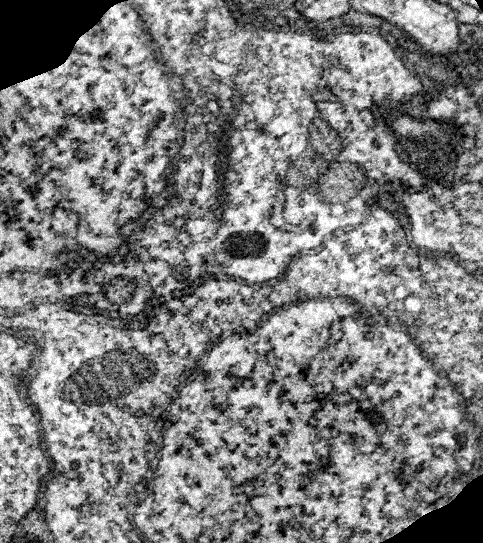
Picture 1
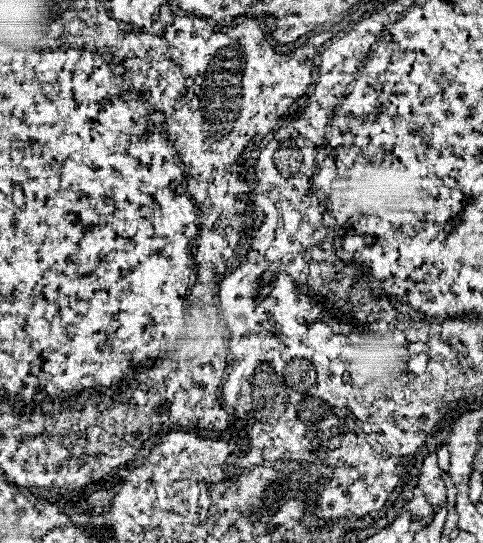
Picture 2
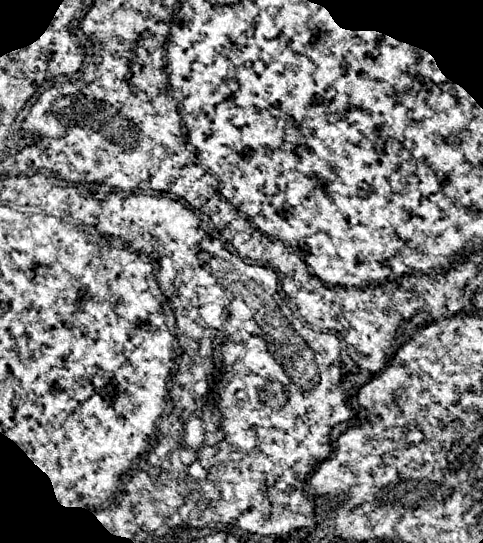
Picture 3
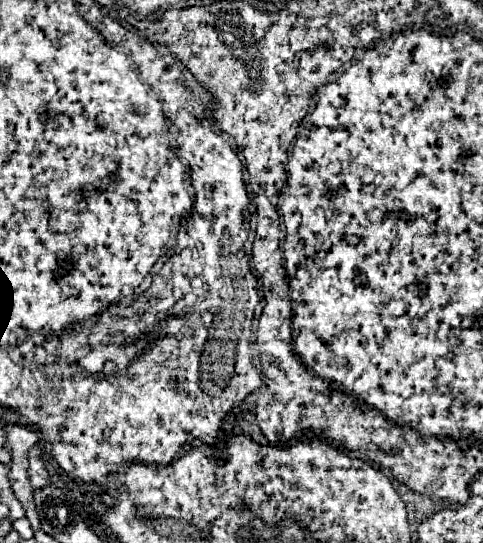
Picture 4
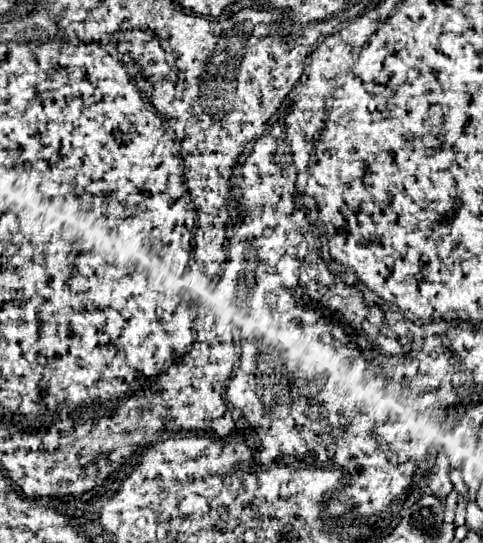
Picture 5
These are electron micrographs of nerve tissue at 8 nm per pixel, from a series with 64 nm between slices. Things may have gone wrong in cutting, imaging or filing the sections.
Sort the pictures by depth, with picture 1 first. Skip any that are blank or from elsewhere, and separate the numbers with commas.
1, 2, 5, 3, 4

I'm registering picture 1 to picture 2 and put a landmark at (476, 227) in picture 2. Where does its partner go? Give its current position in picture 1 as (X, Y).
(84, 92)

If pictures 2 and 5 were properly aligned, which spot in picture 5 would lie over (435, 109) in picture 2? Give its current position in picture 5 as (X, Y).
(429, 106)

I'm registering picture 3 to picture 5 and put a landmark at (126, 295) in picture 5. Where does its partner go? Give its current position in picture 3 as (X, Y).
(340, 199)

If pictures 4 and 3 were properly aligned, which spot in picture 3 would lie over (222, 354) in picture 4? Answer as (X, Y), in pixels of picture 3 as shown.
(286, 343)

